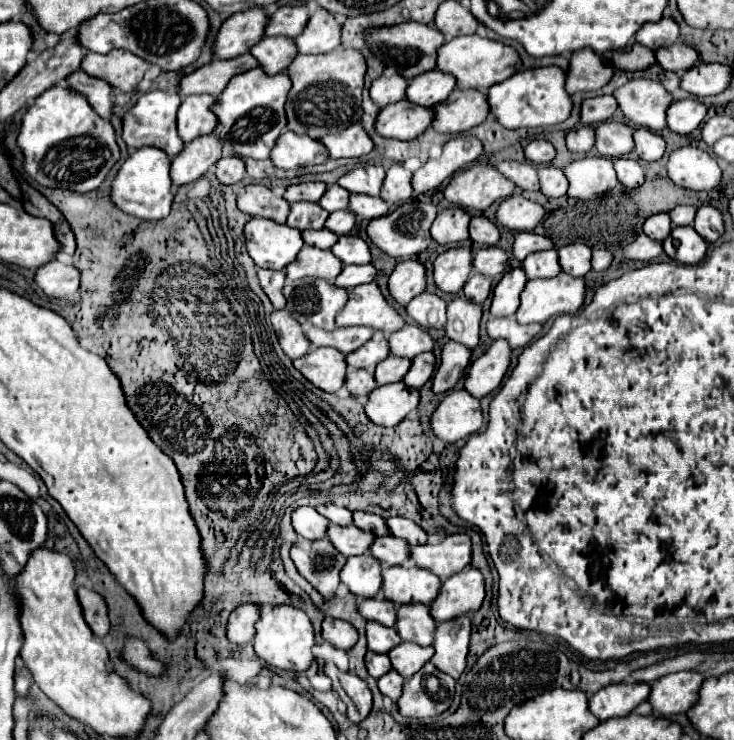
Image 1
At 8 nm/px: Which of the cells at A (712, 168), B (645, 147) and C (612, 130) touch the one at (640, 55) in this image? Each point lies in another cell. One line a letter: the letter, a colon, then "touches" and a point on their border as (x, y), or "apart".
A: apart
B: apart
C: apart

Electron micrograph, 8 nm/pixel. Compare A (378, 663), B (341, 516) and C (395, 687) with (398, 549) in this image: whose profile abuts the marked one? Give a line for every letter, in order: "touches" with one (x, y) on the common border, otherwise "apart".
A: apart
B: apart
C: apart

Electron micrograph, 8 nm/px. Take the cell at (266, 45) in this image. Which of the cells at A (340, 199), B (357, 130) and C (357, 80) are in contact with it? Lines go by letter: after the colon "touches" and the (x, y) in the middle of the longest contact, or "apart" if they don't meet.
A: apart
B: apart
C: touches (292, 61)

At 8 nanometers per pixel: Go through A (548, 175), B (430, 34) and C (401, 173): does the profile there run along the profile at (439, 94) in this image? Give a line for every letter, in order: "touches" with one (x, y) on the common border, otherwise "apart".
A: apart
B: touches (422, 73)
C: apart

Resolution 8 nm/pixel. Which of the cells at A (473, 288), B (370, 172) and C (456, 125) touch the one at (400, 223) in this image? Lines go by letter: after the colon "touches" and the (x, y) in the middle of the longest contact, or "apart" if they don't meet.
A: apart
B: apart
C: apart

